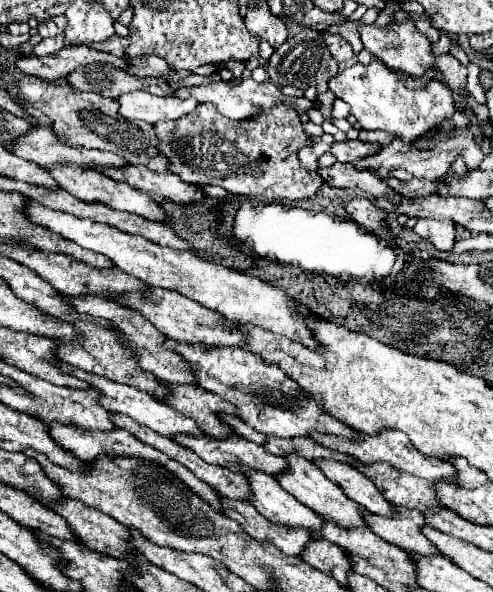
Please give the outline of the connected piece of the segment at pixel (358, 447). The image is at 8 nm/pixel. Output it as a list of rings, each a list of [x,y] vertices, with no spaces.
[[[383,429],[381,433],[377,435],[367,435],[363,431],[353,431],[355,435],[351,439],[347,437],[341,437],[341,435],[325,435],[325,433],[313,433],[313,439],[327,447],[327,449],[333,449],[333,451],[339,451],[339,453],[345,453],[349,457],[355,457],[363,463],[373,463],[373,461],[389,461],[391,465],[395,465],[397,469],[405,471],[405,473],[413,473],[417,477],[423,477],[427,481],[435,481],[437,477],[453,477],[453,465],[447,465],[447,461],[443,459],[437,459],[437,457],[429,457],[429,455],[423,455],[419,449],[415,449],[411,445],[411,441],[405,437],[405,433],[401,433],[399,429]]]

